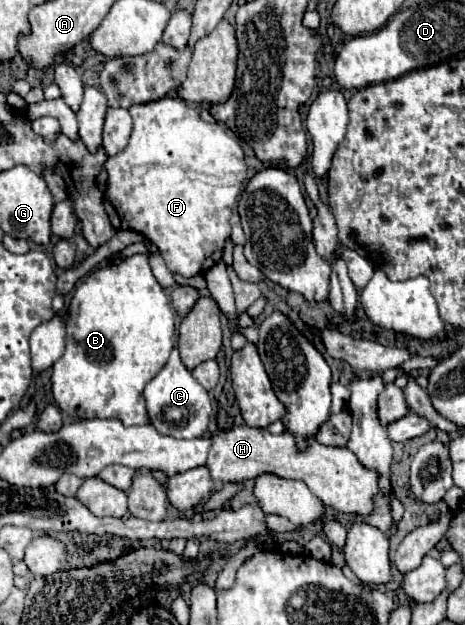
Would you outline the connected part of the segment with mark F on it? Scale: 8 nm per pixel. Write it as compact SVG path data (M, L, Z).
M164 97L164 99L158 99L158 101L134 105L134 107L130 107L130 115L134 119L134 131L132 131L132 137L130 137L126 149L122 153L118 153L116 157L108 157L108 161L104 165L104 169L108 171L108 189L104 193L104 207L106 207L106 213L110 217L110 223L112 223L114 229L122 227L122 229L138 231L146 239L154 241L160 249L162 259L166 261L166 267L172 273L178 273L182 277L194 277L194 275L206 273L210 267L214 267L222 259L224 243L230 237L230 223L228 221L230 221L232 209L238 203L238 195L240 195L240 191L244 189L244 183L246 183L246 161L244 161L244 151L242 151L239 138L222 122L206 123L206 121L202 121L200 115L198 115L198 109L186 105L178 97L176 99Z

